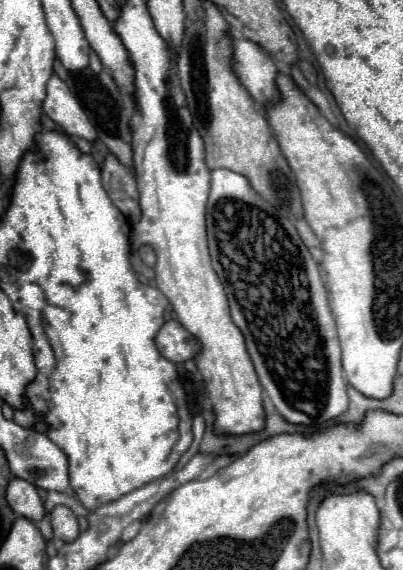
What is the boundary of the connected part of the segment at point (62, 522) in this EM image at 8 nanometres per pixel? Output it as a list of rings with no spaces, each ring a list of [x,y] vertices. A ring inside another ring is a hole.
[[[55,506],[51,512],[51,526],[55,538],[63,542],[71,542],[79,536],[79,524],[77,516],[67,506]]]

